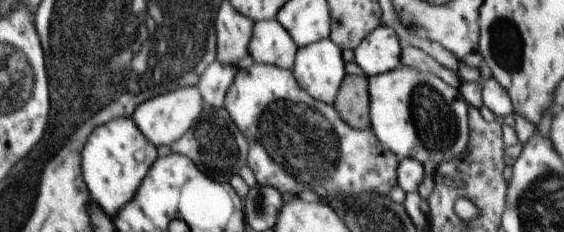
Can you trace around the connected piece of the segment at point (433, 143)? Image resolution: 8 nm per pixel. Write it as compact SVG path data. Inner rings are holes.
M401 65L392 71L368 77L370 94L370 126L378 142L394 152L400 159L415 159L421 164L433 160L437 164L463 155L470 139L468 125L469 105L459 88L445 83L434 73L421 72L413 67Z

